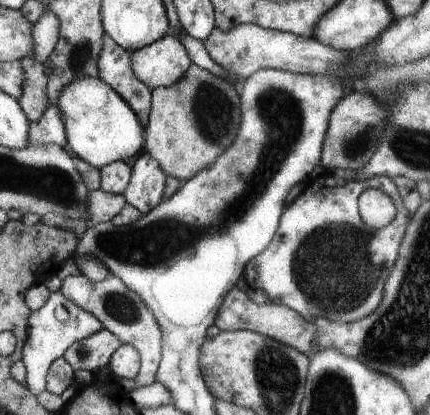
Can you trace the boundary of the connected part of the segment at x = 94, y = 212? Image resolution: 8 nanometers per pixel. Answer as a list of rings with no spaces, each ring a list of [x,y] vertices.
[[[92,189],[88,199],[88,214],[90,220],[86,223],[88,227],[95,224],[111,221],[122,208],[126,206],[127,200],[123,194],[110,194],[100,189]]]

